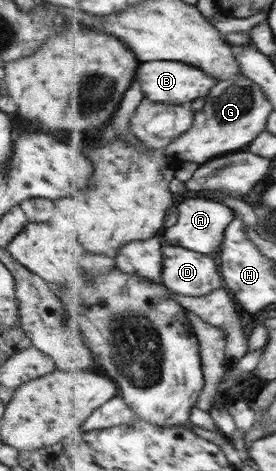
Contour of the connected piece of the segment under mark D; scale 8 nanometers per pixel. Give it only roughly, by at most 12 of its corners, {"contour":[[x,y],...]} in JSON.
{"contour":[[164,242],[163,285],[205,296],[224,285],[216,261]]}

